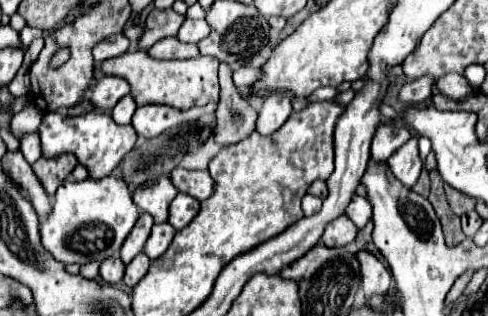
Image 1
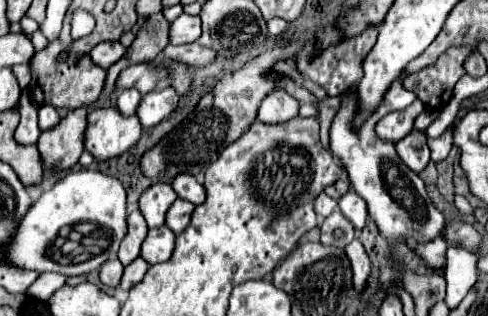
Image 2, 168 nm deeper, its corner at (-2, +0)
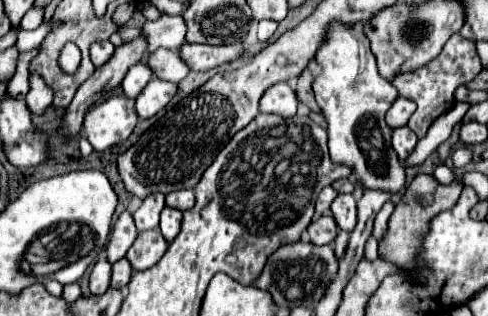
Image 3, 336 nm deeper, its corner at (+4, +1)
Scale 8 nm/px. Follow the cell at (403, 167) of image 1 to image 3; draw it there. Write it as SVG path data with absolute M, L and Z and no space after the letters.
M407 125L393 129L393 149L401 161L409 157L409 153L415 149L415 145L417 145L417 135Z

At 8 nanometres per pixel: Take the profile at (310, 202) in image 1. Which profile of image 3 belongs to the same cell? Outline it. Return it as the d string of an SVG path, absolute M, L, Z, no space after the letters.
M325 187L321 191L321 195L319 195L319 199L317 199L317 205L315 205L317 213L325 213L331 207L331 203L333 203L335 197L337 197L337 191L333 187Z

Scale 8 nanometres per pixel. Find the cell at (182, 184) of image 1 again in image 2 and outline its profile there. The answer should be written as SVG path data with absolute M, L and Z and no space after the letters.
M177 174L173 180L173 190L177 192L179 198L191 202L191 204L203 204L205 202L205 188L201 182L197 182L191 174Z

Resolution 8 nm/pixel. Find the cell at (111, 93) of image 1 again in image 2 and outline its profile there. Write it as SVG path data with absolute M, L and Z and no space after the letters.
M135 64L121 70L119 78L115 80L115 92L135 86L141 94L147 94L161 86L161 80L165 80L165 70L155 70L147 64Z

